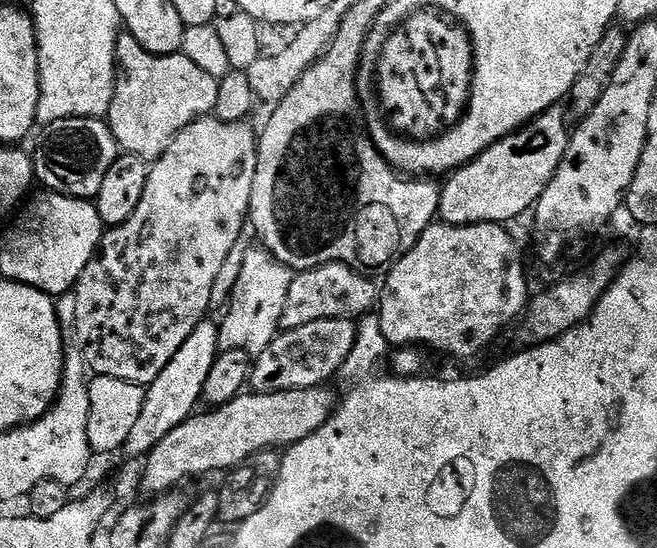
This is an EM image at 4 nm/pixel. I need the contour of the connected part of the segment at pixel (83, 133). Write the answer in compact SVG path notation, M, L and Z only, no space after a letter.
M87 116L86 118L58 118L58 122L47 125L40 136L40 145L34 151L34 163L36 165L37 177L43 178L49 172L57 180L59 191L81 198L95 197L102 190L102 182L106 179L110 166L114 166L116 157L121 155L122 149L116 143L116 135L112 133L112 127L108 125L107 119L98 116Z

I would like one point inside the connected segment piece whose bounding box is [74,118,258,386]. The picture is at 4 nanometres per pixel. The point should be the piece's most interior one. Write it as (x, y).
(150, 285)

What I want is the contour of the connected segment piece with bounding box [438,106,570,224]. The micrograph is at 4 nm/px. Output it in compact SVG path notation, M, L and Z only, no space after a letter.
M553 106L542 114L533 116L523 128L508 136L493 139L488 149L481 151L467 164L460 165L443 181L440 190L439 219L446 224L504 224L516 220L523 212L531 213L540 203L546 186L554 178L558 166L568 149L570 123L563 107Z

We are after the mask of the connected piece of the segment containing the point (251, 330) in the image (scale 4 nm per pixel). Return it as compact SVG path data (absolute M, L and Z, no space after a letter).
M263 246L247 249L242 258L242 270L227 301L228 313L219 321L220 347L223 351L245 350L252 358L270 346L281 331L280 319L286 307L286 294L290 294L293 269L273 258Z

